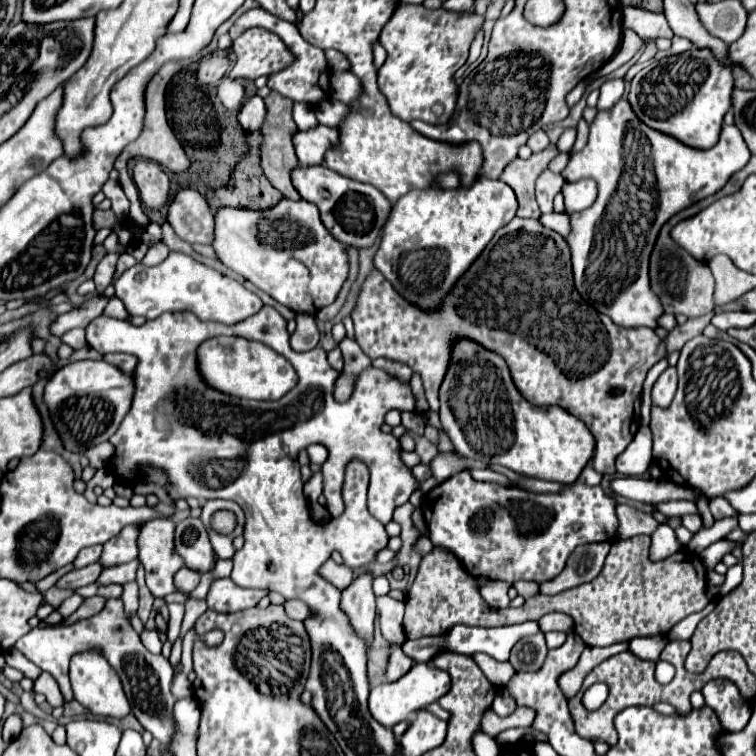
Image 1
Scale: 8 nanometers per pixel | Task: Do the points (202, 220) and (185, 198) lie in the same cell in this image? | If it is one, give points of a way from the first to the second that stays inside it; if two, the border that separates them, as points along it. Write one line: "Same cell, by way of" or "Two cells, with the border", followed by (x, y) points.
Same cell, by way of (192, 209)

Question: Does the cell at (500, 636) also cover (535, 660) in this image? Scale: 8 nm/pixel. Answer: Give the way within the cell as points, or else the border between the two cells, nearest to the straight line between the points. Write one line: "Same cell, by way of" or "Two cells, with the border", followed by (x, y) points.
Two cells, with the border (509, 660), (510, 652), (512, 651), (512, 648), (515, 646), (515, 643), (519, 641), (519, 639), (531, 635), (536, 635), (537, 633), (542, 632)

